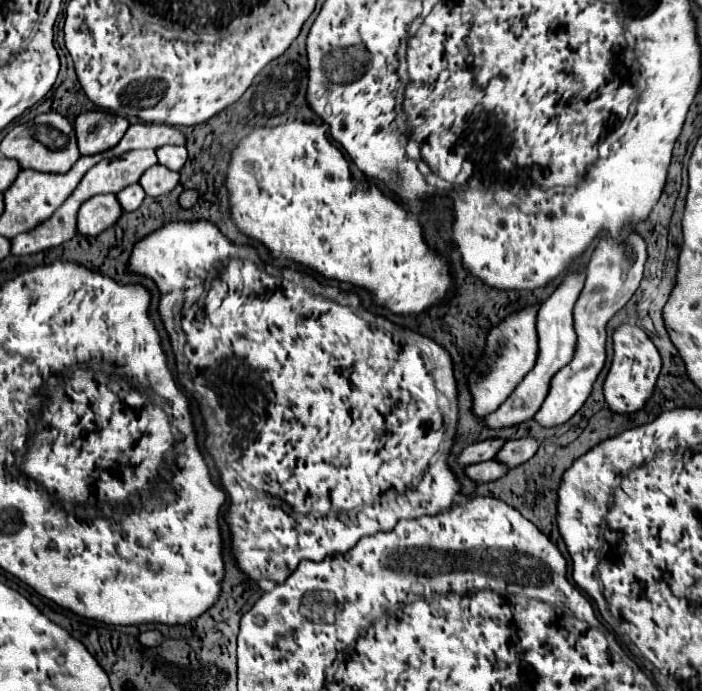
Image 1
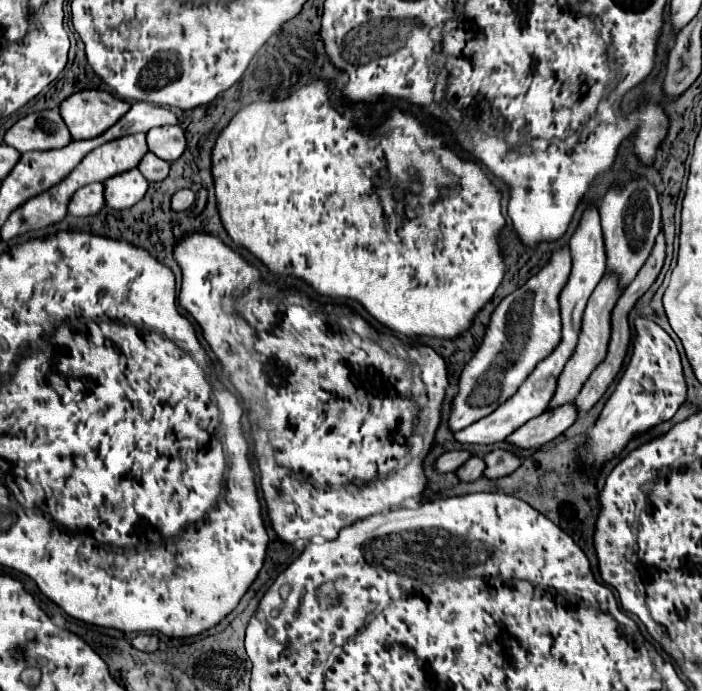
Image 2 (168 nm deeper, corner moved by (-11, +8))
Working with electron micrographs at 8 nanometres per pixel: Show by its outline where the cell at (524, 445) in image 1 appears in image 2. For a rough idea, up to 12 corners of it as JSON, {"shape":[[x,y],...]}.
{"shape":[[506,449],[484,457],[486,479],[506,477],[520,459]]}

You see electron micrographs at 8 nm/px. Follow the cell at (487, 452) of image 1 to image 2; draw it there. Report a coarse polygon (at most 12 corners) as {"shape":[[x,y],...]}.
{"shape":[[448,451],[436,459],[438,473],[456,471],[470,453]]}

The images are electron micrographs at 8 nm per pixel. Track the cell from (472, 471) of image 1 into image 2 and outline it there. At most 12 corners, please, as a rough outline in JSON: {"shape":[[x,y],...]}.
{"shape":[[470,457],[456,469],[460,481],[476,481],[482,477],[484,461]]}

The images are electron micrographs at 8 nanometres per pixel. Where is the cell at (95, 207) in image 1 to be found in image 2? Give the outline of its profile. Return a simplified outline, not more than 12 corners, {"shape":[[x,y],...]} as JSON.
{"shape":[[102,183],[80,187],[68,203],[74,217],[96,215],[104,207]]}

